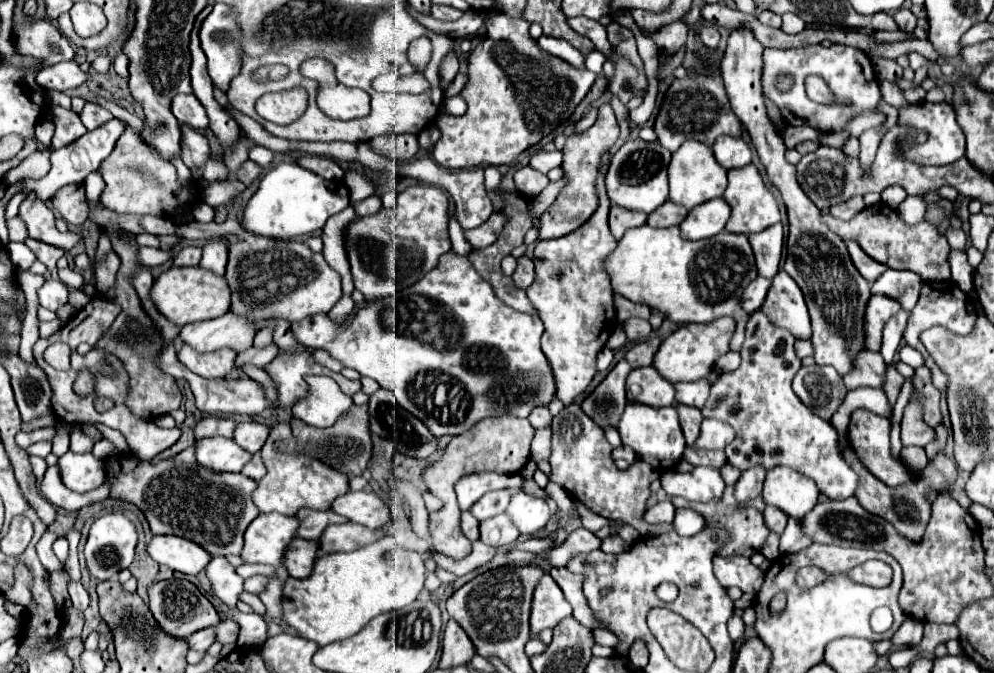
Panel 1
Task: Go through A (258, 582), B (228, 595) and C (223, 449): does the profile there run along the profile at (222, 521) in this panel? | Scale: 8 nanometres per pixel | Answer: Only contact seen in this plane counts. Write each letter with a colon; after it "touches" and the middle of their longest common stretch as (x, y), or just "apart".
A: apart
B: touches (219, 555)
C: touches (210, 468)

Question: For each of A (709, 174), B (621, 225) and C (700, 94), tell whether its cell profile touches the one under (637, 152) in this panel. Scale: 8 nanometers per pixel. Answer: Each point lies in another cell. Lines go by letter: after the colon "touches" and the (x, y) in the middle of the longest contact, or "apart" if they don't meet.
A: touches (667, 176)
B: touches (629, 209)
C: touches (663, 145)

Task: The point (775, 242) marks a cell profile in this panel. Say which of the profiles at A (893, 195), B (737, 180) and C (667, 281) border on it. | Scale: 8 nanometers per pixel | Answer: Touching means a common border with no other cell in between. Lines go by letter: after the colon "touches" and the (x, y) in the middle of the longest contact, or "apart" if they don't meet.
A: apart
B: touches (764, 228)
C: touches (753, 255)

